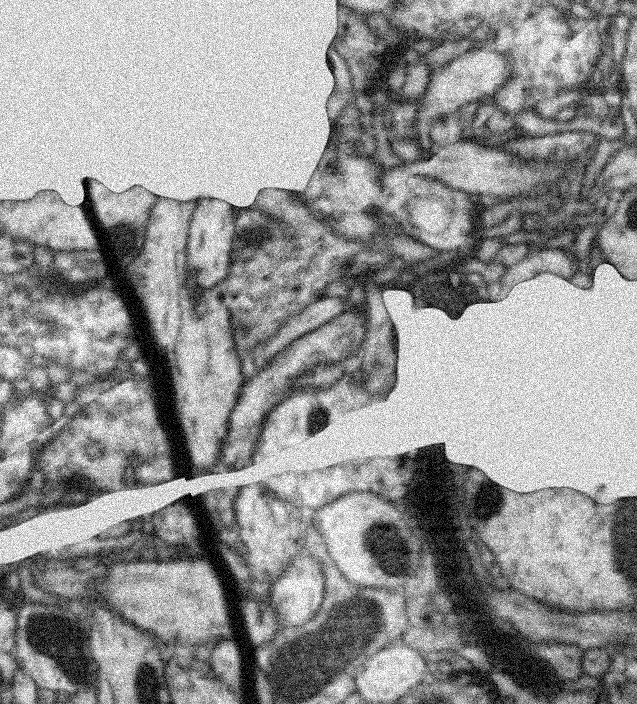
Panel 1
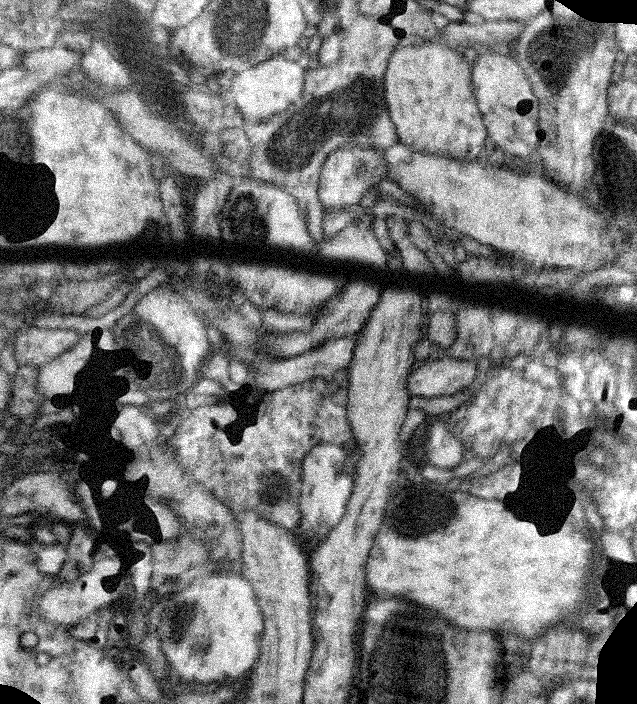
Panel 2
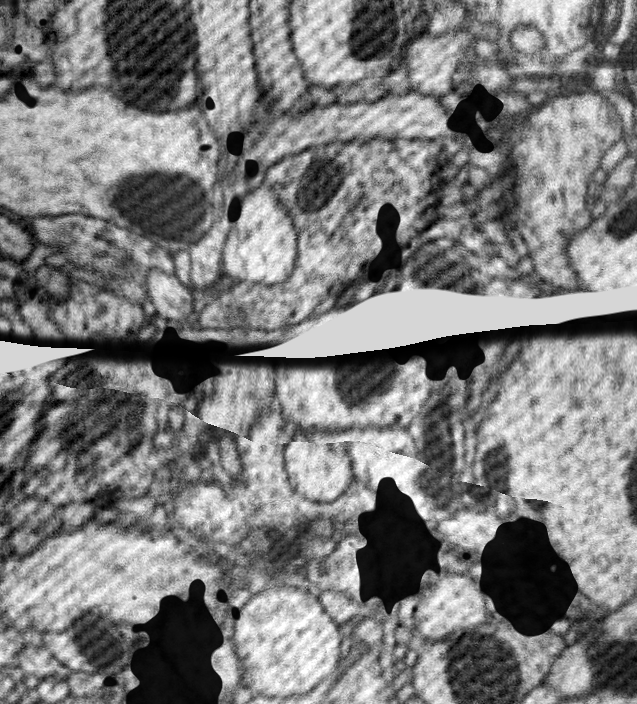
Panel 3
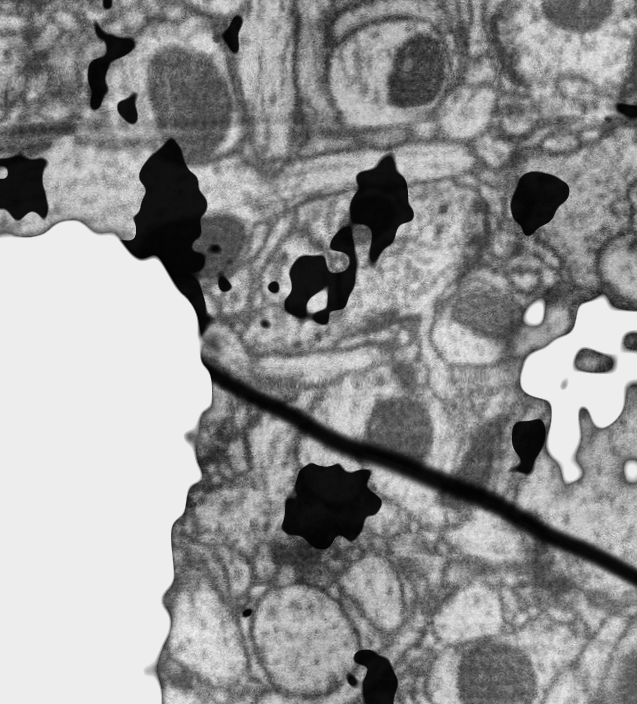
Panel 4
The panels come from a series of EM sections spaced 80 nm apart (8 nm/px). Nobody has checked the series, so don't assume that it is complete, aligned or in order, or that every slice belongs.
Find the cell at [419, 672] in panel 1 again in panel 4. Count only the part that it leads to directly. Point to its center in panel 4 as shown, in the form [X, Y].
[475, 611]

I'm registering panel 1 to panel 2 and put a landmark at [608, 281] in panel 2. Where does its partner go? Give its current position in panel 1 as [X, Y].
[63, 558]

